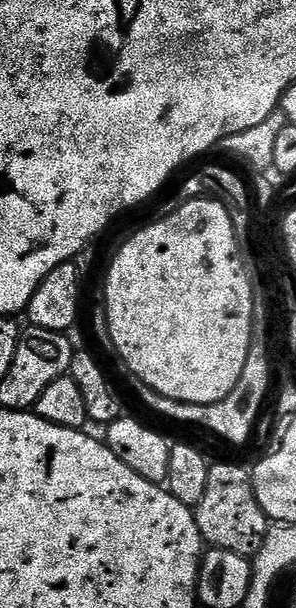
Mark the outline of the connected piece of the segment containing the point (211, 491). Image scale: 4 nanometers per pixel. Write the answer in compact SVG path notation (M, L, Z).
M216 462L210 465L210 477L206 483L206 493L194 507L200 537L209 547L229 550L235 554L255 556L269 541L270 519L264 515L252 487L252 476L247 469L232 462Z

